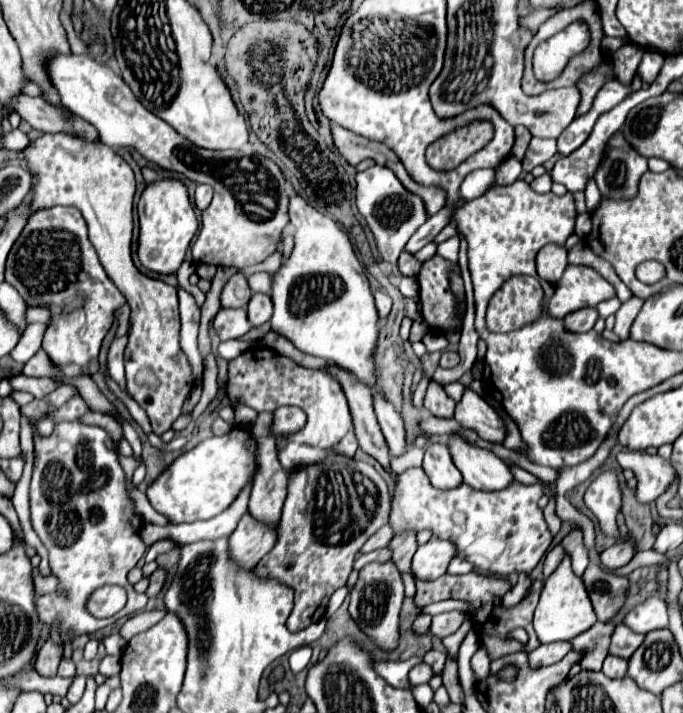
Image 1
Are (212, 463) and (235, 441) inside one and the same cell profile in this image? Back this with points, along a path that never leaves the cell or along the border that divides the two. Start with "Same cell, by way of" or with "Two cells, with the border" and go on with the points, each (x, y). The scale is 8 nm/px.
Same cell, by way of (226, 455)

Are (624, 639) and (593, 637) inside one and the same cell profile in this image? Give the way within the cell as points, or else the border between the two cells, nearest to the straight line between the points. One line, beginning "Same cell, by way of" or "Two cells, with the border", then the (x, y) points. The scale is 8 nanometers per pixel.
Two cells, with the border (609, 655), (607, 649), (609, 648), (614, 628), (617, 625)

